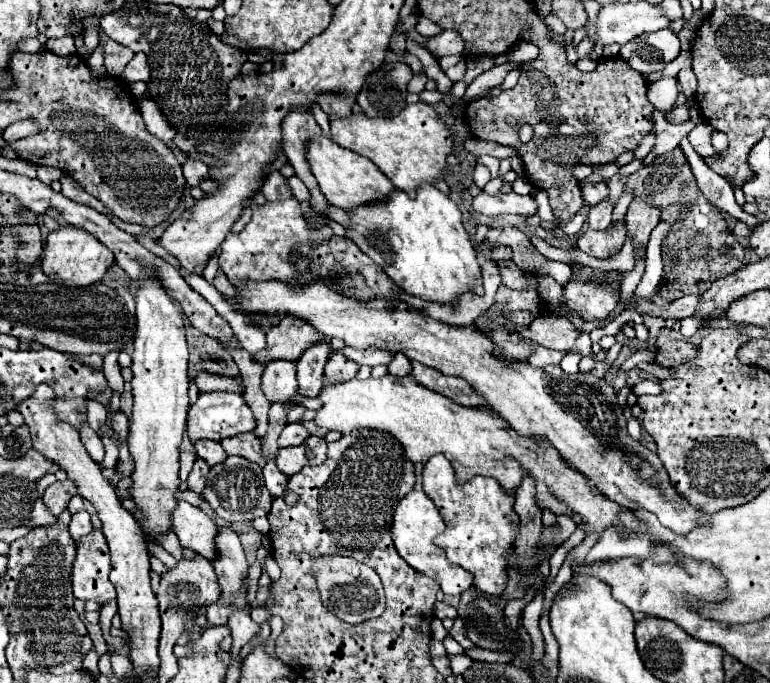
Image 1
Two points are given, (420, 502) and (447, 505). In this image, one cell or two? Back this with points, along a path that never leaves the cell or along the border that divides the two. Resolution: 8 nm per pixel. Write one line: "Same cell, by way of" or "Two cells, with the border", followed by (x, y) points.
Two cells, with the border (423, 490), (434, 502), (445, 525), (445, 531), (434, 539), (434, 543), (444, 550), (448, 561), (452, 565), (471, 573), (473, 581)

